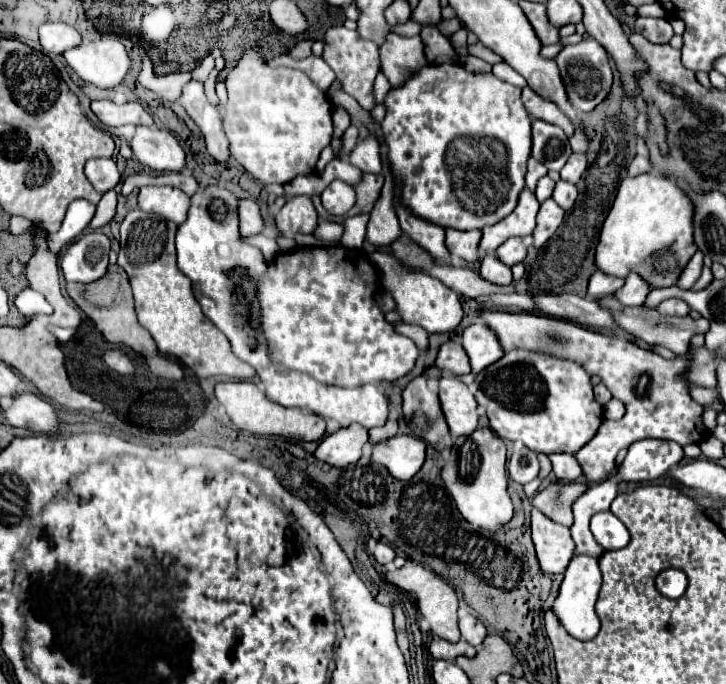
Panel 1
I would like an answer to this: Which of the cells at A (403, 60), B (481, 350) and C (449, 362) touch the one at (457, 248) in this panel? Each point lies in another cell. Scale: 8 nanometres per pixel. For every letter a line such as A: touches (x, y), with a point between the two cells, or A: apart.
A: apart
B: apart
C: apart

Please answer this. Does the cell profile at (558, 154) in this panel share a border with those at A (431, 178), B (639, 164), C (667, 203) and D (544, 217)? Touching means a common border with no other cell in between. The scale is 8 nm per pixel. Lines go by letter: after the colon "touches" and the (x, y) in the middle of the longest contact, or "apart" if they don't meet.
A: touches (531, 136)
B: apart
C: apart
D: apart

